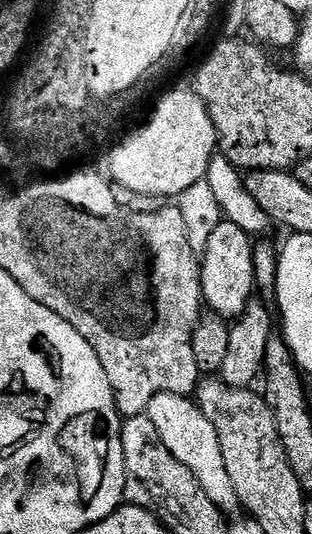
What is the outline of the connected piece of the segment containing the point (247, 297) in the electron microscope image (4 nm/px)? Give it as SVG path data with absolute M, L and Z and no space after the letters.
M221 220L202 252L200 279L204 293L203 305L225 320L235 319L254 298L253 239L238 225Z

